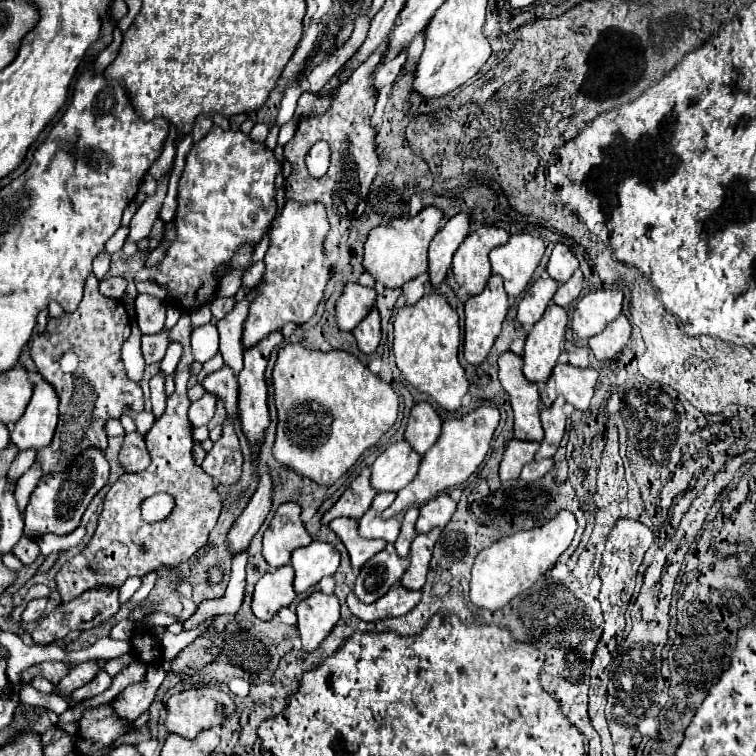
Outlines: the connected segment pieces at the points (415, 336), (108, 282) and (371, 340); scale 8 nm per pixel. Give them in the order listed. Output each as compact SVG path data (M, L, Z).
M424 295L416 305L406 305L398 311L394 319L394 357L404 379L418 389L420 393L430 395L444 411L458 411L462 405L462 397L468 393L468 379L458 363L458 347L460 347L460 327L458 313L448 305L448 301L440 295Z
M104 277L100 281L100 293L106 297L122 297L128 287L128 281L124 277Z
M374 307L372 313L352 333L358 341L360 351L374 353L378 343L380 343L380 313L378 313L378 309Z

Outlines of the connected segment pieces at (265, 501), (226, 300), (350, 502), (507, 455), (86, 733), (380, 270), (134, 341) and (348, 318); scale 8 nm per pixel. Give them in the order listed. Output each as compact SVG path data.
M260 467L260 485L228 533L228 545L230 545L232 555L246 551L252 537L262 527L262 523L270 511L270 505L272 505L270 493L272 493L272 477L266 471L266 467Z
M218 297L218 299L212 303L210 311L212 311L212 315L214 315L216 319L222 319L222 317L226 317L234 307L236 307L236 299L234 299L234 297Z
M362 469L362 473L350 483L340 499L322 515L322 521L326 521L328 525L336 517L360 519L368 511L374 495L376 491L370 487L370 469Z
M512 439L506 447L502 463L500 463L500 479L502 481L518 479L522 467L534 459L538 447L540 447L540 443L536 443L536 441Z
M102 705L92 711L86 711L84 717L78 721L78 725L80 725L78 739L88 739L104 747L130 729L128 721L118 719L110 705Z
M424 207L414 217L400 217L374 227L366 239L364 269L374 277L376 283L388 289L402 287L410 279L428 271L428 243L436 237L440 229L442 213L436 207Z
M132 319L132 335L126 339L126 343L122 345L122 361L126 367L126 375L134 381L134 383L142 383L142 375L146 369L146 361L142 355L142 347L140 347L140 329Z
M346 283L340 299L336 301L336 325L340 331L352 331L374 307L376 291L358 283Z

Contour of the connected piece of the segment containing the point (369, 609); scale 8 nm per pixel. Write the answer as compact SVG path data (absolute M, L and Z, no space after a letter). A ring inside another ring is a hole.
M394 585L384 597L380 597L376 603L366 605L358 601L354 593L348 595L348 607L350 611L362 619L362 621L380 621L388 617L402 617L408 611L412 611L422 599L422 591L408 591L402 585Z

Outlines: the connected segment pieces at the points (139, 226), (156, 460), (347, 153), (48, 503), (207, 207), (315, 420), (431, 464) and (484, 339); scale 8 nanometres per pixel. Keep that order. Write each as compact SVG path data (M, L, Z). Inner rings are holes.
M158 181L158 191L152 197L146 197L146 201L140 205L136 215L130 221L130 233L126 237L126 243L138 243L140 239L150 235L150 229L158 217L158 211L162 209L164 197L166 197L168 181Z
M182 315L178 319L178 323L172 327L170 339L180 341L184 345L184 355L182 355L182 359L180 359L180 363L176 367L176 391L168 397L166 411L162 413L162 417L156 419L152 429L144 435L152 459L152 467L148 471L138 473L138 475L122 475L110 487L110 491L108 491L108 495L104 499L104 509L102 509L100 519L98 519L98 527L96 527L90 543L78 555L68 559L62 565L62 569L58 571L58 575L56 575L56 589L58 589L60 597L62 597L62 601L66 601L66 603L76 599L80 593L84 593L90 587L96 587L96 585L120 587L132 575L142 577L142 575L146 575L150 571L156 571L162 565L180 565L180 563L188 561L200 547L206 545L208 535L216 525L216 519L218 519L218 513L220 513L220 507L222 507L220 497L216 493L212 477L206 475L204 469L200 465L196 465L194 459L192 459L192 443L194 443L194 439L192 439L192 423L188 419L188 407L192 403L190 403L190 399L186 395L186 383L190 379L188 367L190 367L190 363L194 359L192 359L192 353L190 353L190 317L188 315ZM160 491L172 495L176 505L174 505L172 513L164 521L146 523L142 519L142 501L156 495L156 493L160 493Z
M382 47L376 49L374 55L370 55L360 67L356 67L350 79L338 87L328 113L312 115L304 119L298 125L296 135L284 145L284 159L292 165L292 173L286 177L284 197L298 201L298 203L314 203L314 201L324 203L328 211L328 221L330 221L330 231L324 243L326 253L332 253L332 249L340 243L342 235L350 231L352 223L364 213L368 189L378 173L378 157L374 153L376 133L370 125L370 115L374 113L374 103L376 103L376 91L370 83L370 75L380 63L382 53L384 53ZM320 139L326 139L330 143L330 151L332 151L330 169L322 179L312 179L306 171L304 157L308 149Z
M88 449L76 457L76 461L56 477L42 479L30 495L30 503L24 513L24 535L40 537L44 533L66 535L74 531L80 523L80 517L92 497L106 485L108 481L108 461L100 449Z
M214 125L202 141L192 145L186 157L174 219L178 231L176 241L158 267L144 267L134 279L158 281L168 289L168 297L174 297L182 309L192 311L204 305L216 291L212 271L228 263L242 243L260 241L272 223L276 215L274 177L278 173L280 165L272 151L254 143L242 131L222 131Z
M286 345L278 351L272 373L274 403L278 409L278 431L272 455L286 467L294 469L310 481L330 487L334 485L360 455L376 445L380 437L394 425L398 417L398 397L394 389L380 377L372 375L352 353L346 351L310 351L302 345Z
M478 407L472 413L464 415L462 419L444 421L442 433L440 433L438 441L434 443L434 447L430 447L426 451L426 455L422 457L416 477L412 479L410 485L406 485L404 489L398 491L394 503L382 513L382 519L396 517L410 507L420 507L426 501L438 497L448 487L464 483L478 469L478 465L484 461L484 457L490 449L492 435L498 427L498 419L500 419L500 413L496 407Z
M492 275L486 283L486 289L480 295L474 295L466 301L466 327L464 327L464 357L470 365L480 365L490 353L496 337L500 335L502 321L508 313L508 295L502 285L502 277Z

